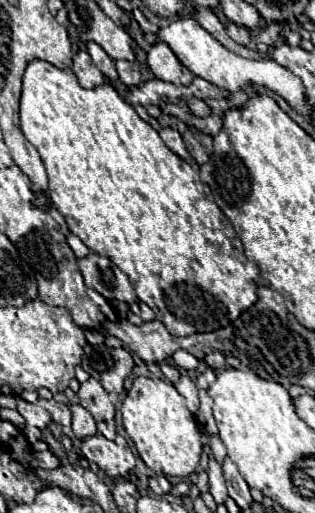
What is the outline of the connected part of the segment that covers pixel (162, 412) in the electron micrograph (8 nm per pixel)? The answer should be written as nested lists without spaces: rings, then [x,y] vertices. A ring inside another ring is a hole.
[[[137,377],[131,391],[123,399],[123,427],[133,439],[137,453],[145,465],[157,473],[173,477],[189,477],[197,471],[203,453],[201,431],[195,415],[185,407],[185,399],[177,393],[173,383],[161,379]]]

